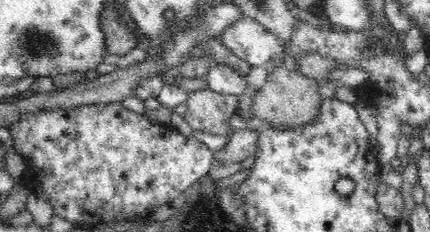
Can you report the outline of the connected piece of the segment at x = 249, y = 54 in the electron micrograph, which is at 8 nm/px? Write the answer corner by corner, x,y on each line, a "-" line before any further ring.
248,17
231,25
220,36
220,42
252,67
262,66
284,52
278,37

